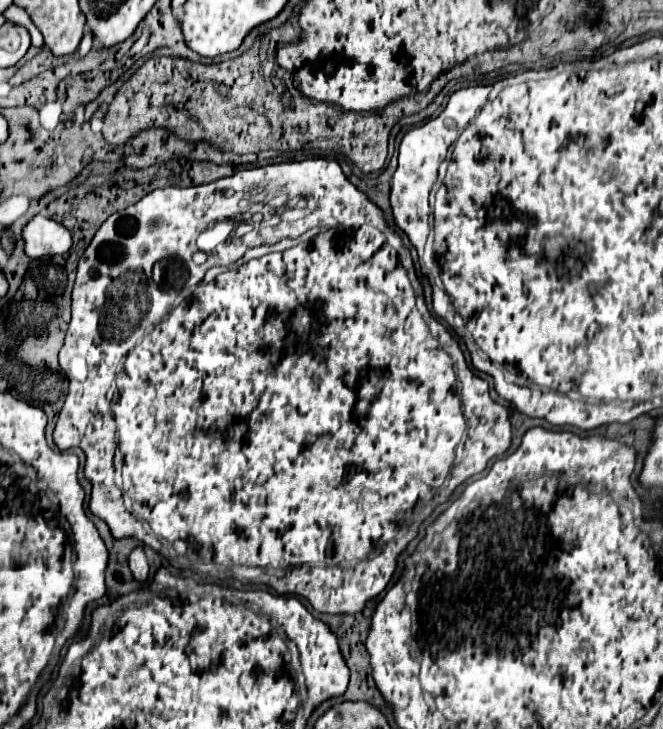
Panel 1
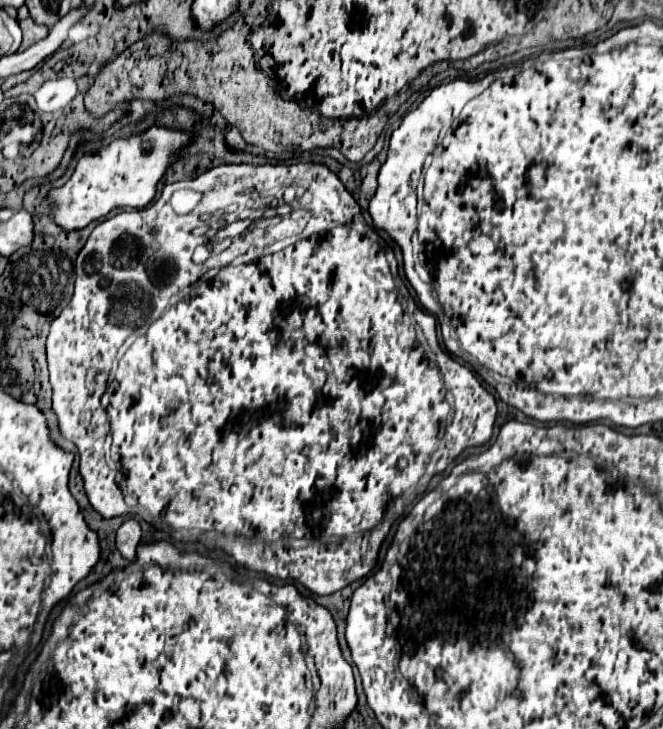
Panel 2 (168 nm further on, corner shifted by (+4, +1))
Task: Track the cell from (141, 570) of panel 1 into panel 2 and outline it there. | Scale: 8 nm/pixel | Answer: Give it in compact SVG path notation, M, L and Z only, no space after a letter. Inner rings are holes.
M128 519L116 531L116 547L120 549L126 561L134 561L136 547L140 543L140 523L136 519Z

